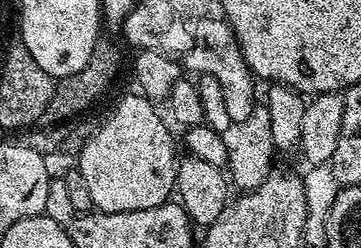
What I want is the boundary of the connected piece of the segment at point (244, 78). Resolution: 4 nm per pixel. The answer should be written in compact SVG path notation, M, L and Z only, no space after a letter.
M206 16L198 18L193 27L193 47L184 55L183 66L186 71L194 70L194 75L215 76L219 80L219 88L223 88L223 104L227 104L227 116L231 116L234 124L247 120L253 107L258 105L259 90L255 75L247 64L241 51L239 40L224 17Z

